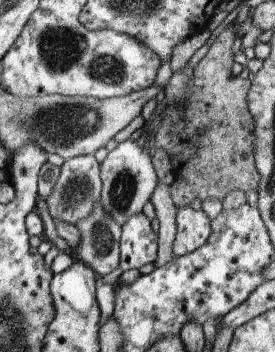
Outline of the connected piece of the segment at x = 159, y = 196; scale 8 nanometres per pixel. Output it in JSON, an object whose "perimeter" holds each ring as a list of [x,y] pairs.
{"perimeter":[[[167,184],[157,185],[150,201],[155,208],[159,224],[159,248],[154,266],[161,267],[176,258],[173,254],[173,240],[176,236],[176,214],[178,209],[173,204],[169,185]]]}

